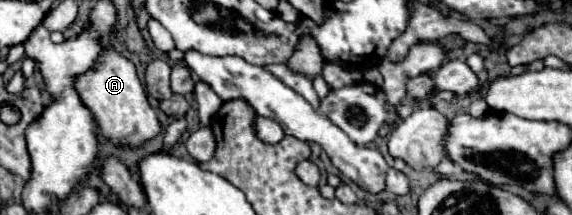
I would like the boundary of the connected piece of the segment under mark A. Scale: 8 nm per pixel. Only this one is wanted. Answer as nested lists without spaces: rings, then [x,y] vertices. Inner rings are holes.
[[[105,48],[103,56],[95,64],[89,74],[77,78],[77,90],[89,110],[95,114],[95,120],[103,132],[103,136],[117,148],[139,148],[145,142],[153,140],[159,132],[159,120],[151,104],[147,102],[147,94],[137,78],[133,62],[123,58],[113,48]]]

